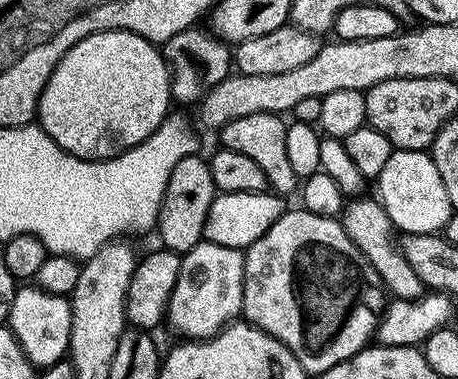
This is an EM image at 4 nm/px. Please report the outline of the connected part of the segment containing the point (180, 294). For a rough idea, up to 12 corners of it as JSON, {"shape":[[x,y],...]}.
{"shape":[[242,250],[182,256],[167,325],[214,337],[242,316]]}

